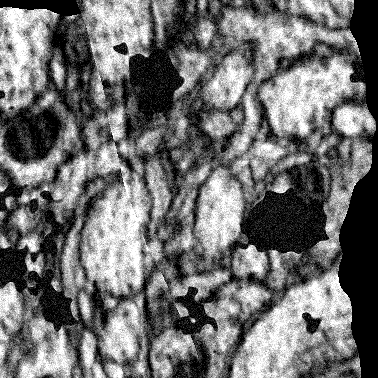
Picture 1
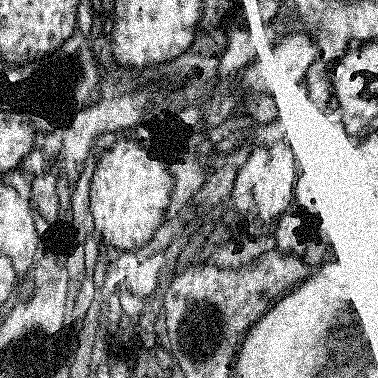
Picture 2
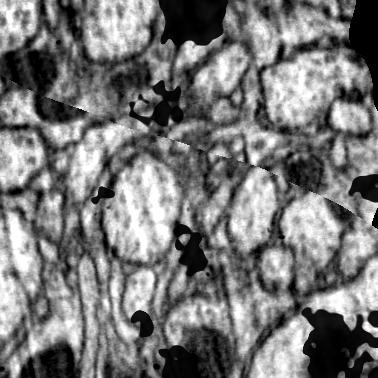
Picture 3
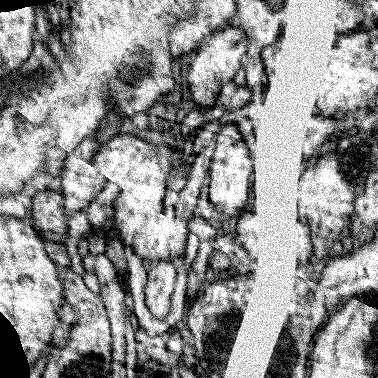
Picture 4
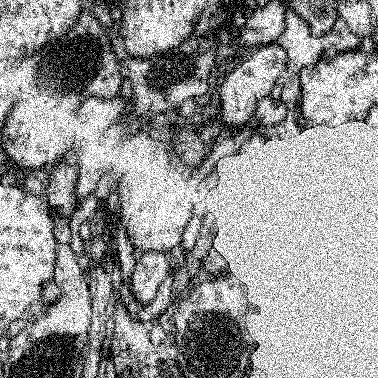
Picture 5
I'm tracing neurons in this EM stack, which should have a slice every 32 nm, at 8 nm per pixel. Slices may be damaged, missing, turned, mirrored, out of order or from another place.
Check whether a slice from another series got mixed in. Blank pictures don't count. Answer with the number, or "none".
none

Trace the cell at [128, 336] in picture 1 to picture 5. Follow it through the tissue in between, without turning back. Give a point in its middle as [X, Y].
[152, 269]

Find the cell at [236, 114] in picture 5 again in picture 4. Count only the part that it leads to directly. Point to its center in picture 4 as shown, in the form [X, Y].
[216, 64]

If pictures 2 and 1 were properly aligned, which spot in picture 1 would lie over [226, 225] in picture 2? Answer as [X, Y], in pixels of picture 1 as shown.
[174, 264]

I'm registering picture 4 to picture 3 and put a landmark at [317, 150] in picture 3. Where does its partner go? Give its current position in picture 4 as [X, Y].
[367, 132]

